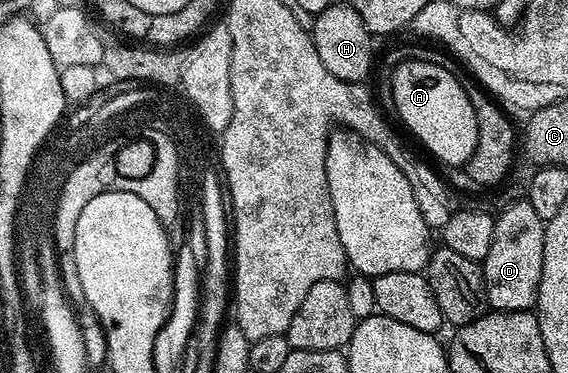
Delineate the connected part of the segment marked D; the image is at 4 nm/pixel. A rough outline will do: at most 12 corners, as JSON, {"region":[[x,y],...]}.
{"region":[[525,199],[495,217],[481,262],[492,310],[530,310],[545,222]]}

